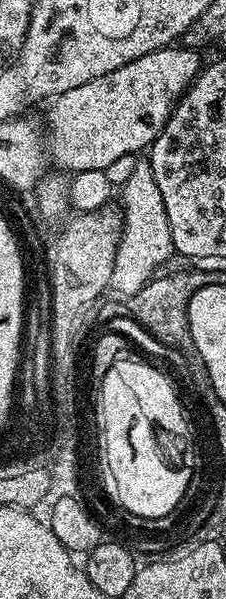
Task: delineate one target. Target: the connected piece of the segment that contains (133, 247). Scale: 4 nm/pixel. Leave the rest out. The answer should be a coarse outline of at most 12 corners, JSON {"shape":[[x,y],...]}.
{"shape":[[149,162],[122,187],[110,285],[135,295],[175,254]]}

